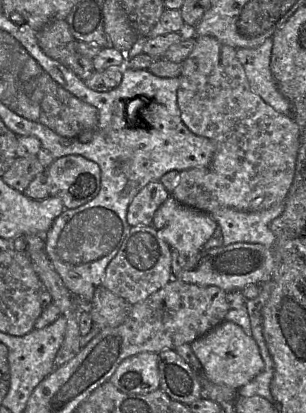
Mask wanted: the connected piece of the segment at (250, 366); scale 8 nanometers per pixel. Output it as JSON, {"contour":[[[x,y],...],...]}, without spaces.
{"contour":[[[231,321],[222,322],[207,334],[194,340],[190,346],[201,363],[200,374],[207,382],[238,390],[264,369],[264,361],[254,338]]]}

